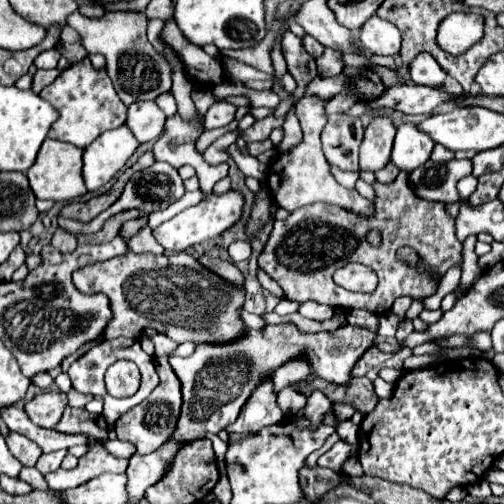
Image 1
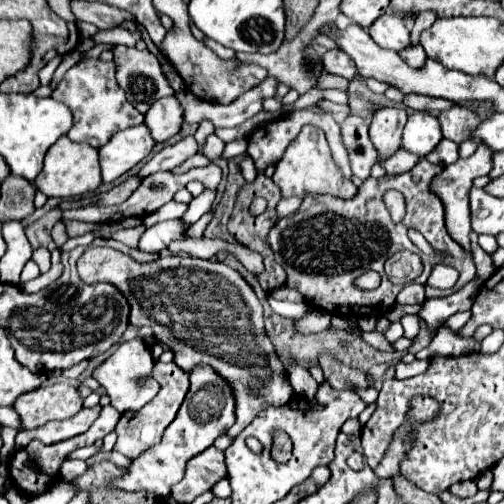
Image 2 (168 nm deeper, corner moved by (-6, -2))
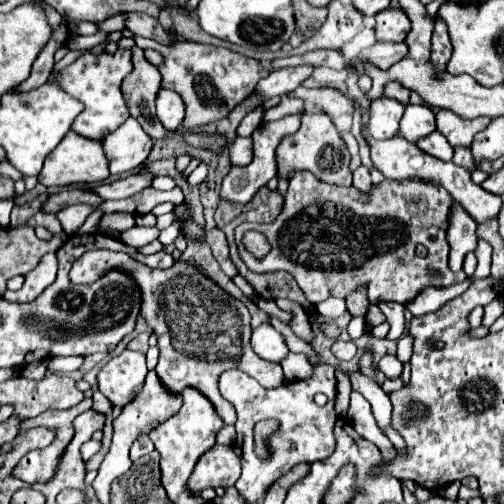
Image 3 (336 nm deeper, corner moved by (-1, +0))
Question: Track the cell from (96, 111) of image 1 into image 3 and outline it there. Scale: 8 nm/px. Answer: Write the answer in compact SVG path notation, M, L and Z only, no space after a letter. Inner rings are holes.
M118 48L114 54L106 54L106 52L102 52L100 56L82 54L76 62L66 66L58 74L58 86L62 86L66 94L70 94L72 98L84 104L84 110L78 114L78 118L72 124L72 130L76 134L100 142L106 134L114 132L120 124L124 124L126 118L130 118L130 112L120 92L120 82L126 74L130 74L130 70L132 70L130 50Z

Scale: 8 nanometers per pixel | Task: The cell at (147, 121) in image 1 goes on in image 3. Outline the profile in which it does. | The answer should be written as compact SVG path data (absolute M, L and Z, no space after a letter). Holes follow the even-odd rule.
M162 88L156 98L156 116L162 122L162 126L170 132L174 132L182 120L184 120L184 102L174 90Z

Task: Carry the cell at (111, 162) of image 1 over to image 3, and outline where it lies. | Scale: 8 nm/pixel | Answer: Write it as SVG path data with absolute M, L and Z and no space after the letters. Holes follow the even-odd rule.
M130 118L102 140L102 148L108 158L110 174L120 176L134 170L148 158L152 150L152 138L134 118Z

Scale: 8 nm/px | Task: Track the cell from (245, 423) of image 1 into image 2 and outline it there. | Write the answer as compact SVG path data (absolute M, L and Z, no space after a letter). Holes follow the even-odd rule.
M87 248L85 254L77 260L77 270L81 280L87 284L95 284L95 282L115 284L131 302L129 322L137 328L151 326L155 338L167 344L169 350L175 352L173 362L181 370L189 374L191 368L205 364L211 366L223 380L227 376L233 394L239 396L239 400L235 400L237 420L229 428L231 438L235 438L251 422L251 418L259 412L259 406L283 406L293 396L293 388L285 376L285 366L275 354L275 348L265 334L263 306L257 300L251 286L233 268L217 260L201 260L193 256L181 256L181 254L169 254L159 258L159 262L139 264L127 254L117 252L113 248Z

